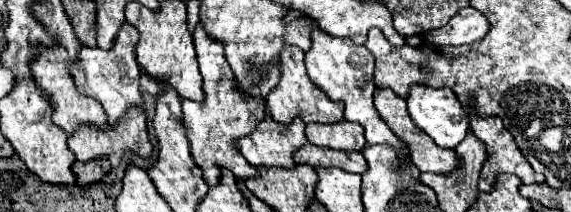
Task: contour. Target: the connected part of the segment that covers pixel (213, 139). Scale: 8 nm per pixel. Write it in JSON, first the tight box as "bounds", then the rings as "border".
{"bounds":[183,23,265,185],"border":[[[201,23],[195,25],[195,51],[197,51],[197,61],[199,61],[199,71],[203,75],[203,91],[205,99],[201,103],[187,101],[183,99],[183,125],[185,133],[189,139],[189,149],[193,155],[195,165],[203,171],[203,179],[207,185],[217,185],[219,179],[219,167],[229,169],[235,177],[245,179],[249,175],[257,175],[253,167],[245,161],[241,151],[233,145],[235,139],[241,135],[249,135],[255,125],[263,119],[265,115],[265,103],[261,97],[249,97],[239,93],[237,89],[237,79],[225,59],[225,47],[221,41],[209,37],[203,29]]]}

